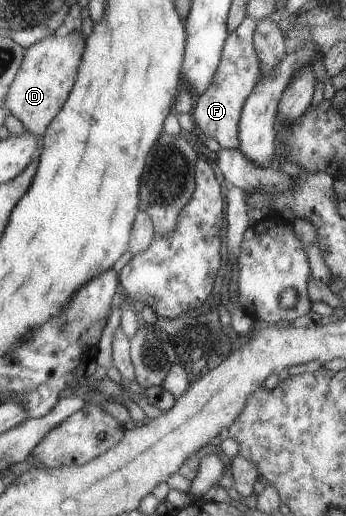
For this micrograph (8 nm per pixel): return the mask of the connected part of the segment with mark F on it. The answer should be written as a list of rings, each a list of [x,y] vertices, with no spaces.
[[[247,16],[232,32],[227,33],[221,50],[221,59],[211,80],[210,86],[204,91],[192,108],[192,120],[206,137],[211,137],[218,142],[220,148],[230,150],[239,149],[237,137],[239,116],[254,88],[257,78],[261,73],[256,53],[253,49],[253,30],[256,23]]]

